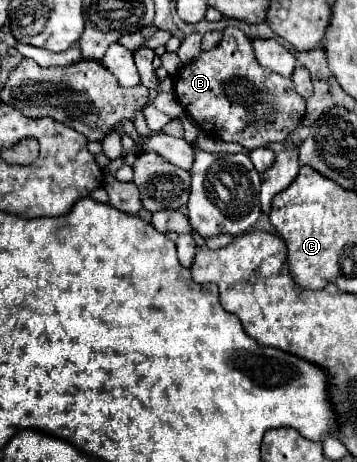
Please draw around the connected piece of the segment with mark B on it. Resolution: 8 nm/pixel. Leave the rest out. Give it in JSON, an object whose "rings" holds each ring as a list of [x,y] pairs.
{"rings":[[[226,27],[214,49],[180,69],[176,95],[196,125],[208,125],[210,135],[240,143],[250,151],[288,139],[306,117],[306,99],[296,93],[292,79],[264,69],[254,57],[252,41],[238,27]]]}

